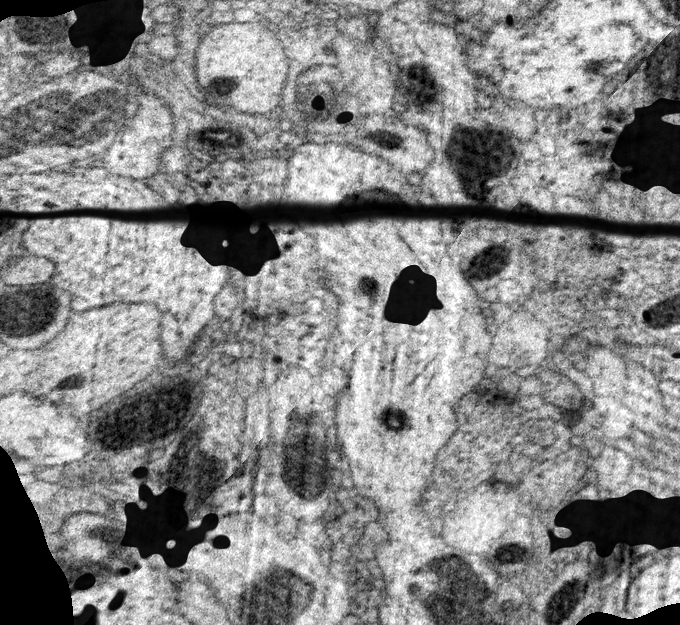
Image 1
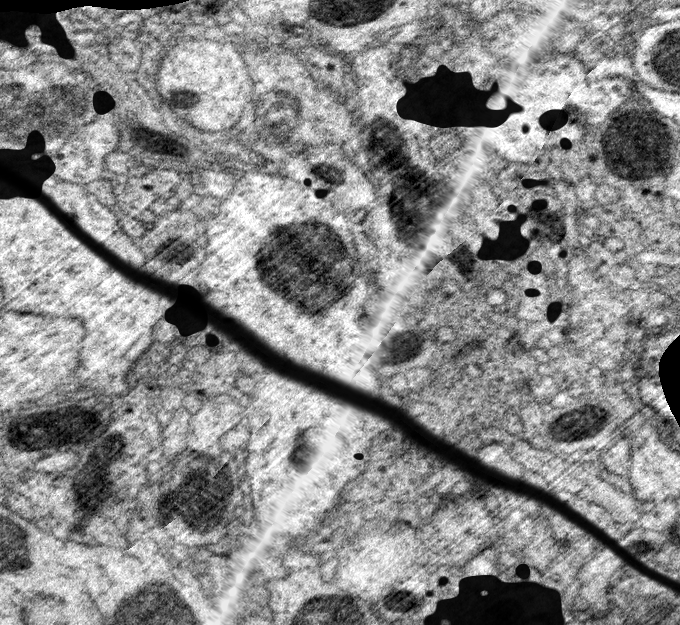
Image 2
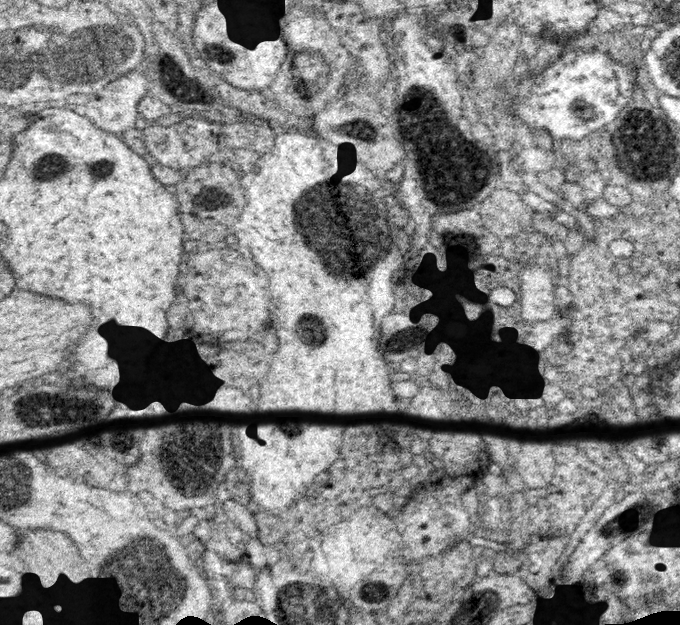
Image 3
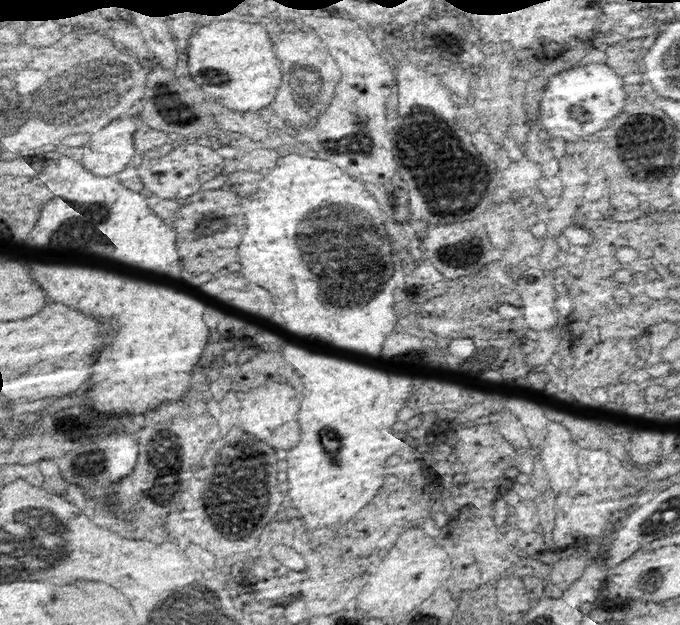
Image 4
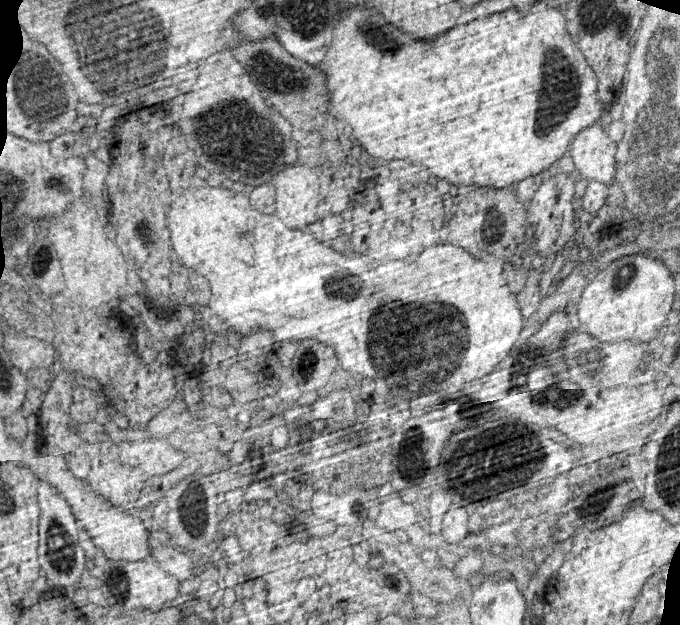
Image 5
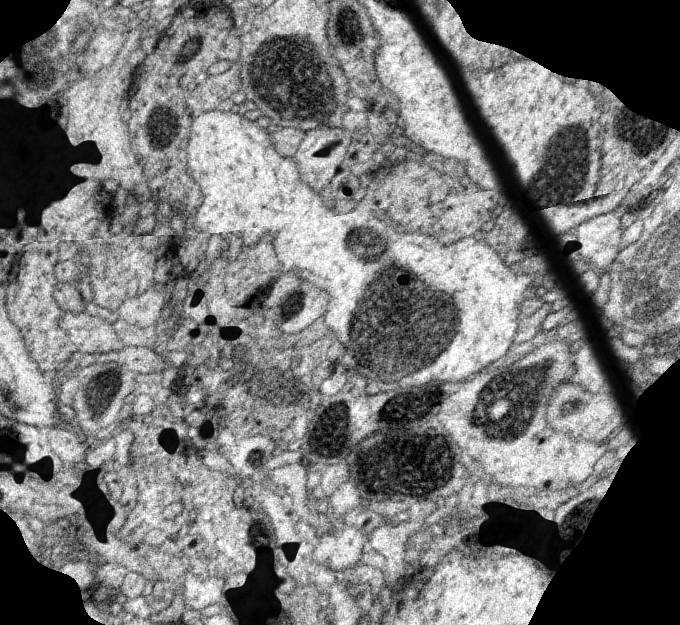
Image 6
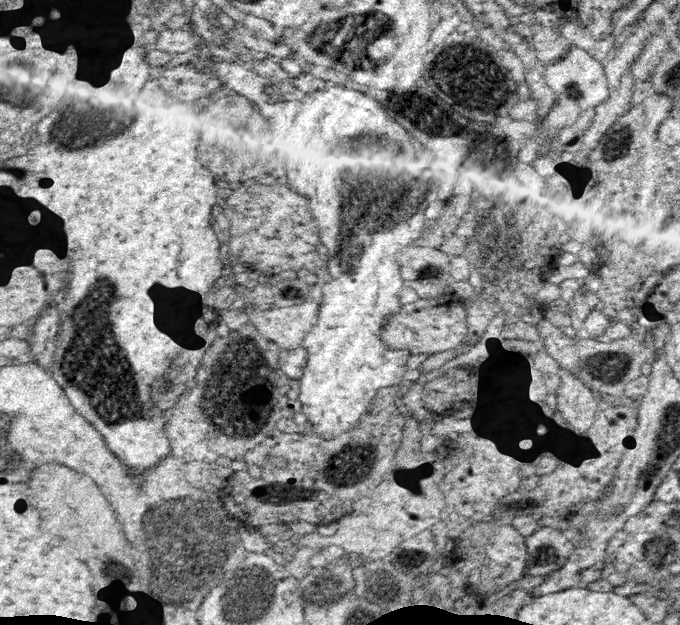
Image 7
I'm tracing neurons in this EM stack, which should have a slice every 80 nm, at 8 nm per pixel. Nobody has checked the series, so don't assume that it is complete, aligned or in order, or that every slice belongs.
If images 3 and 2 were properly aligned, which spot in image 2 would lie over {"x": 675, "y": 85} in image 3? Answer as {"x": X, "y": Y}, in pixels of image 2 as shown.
{"x": 666, "y": 80}

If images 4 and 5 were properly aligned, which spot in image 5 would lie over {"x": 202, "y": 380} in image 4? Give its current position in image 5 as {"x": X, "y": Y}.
{"x": 341, "y": 134}

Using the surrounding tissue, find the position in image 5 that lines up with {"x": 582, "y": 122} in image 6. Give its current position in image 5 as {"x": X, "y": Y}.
{"x": 553, "y": 38}

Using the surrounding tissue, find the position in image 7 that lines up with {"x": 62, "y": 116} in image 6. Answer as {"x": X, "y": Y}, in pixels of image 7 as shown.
{"x": 404, "y": 550}

